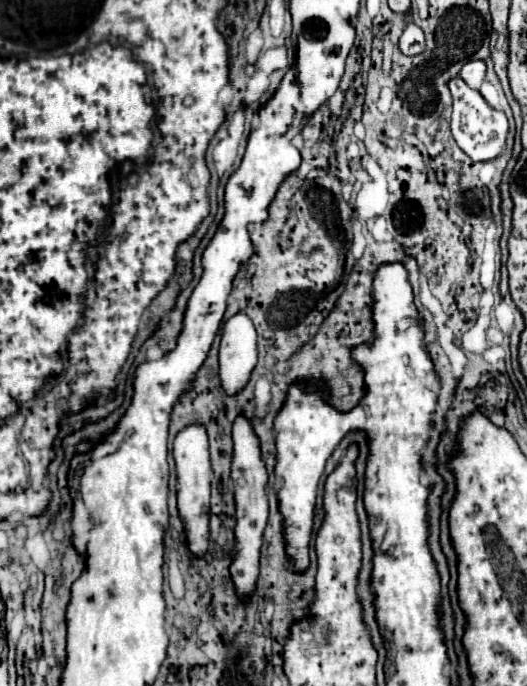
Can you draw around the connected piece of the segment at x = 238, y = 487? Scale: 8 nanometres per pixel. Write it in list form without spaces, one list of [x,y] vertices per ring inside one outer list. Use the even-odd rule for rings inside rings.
[[[239,414],[233,422],[233,470],[231,480],[235,486],[235,504],[237,504],[237,526],[235,526],[235,538],[239,546],[239,556],[231,564],[231,576],[237,586],[237,592],[243,596],[249,596],[255,590],[255,580],[259,576],[259,548],[263,544],[263,530],[267,524],[267,466],[261,454],[261,442],[255,434],[253,424],[245,414]]]

